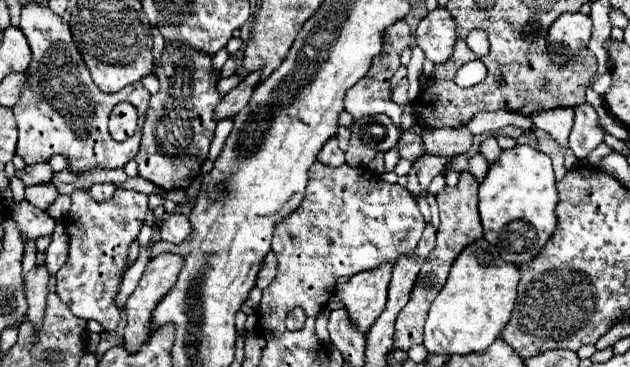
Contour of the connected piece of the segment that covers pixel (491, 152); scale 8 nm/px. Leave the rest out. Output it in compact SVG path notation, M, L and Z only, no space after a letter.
M486 138L480 146L480 152L488 158L488 162L496 162L500 156L500 146L498 146L496 138Z

